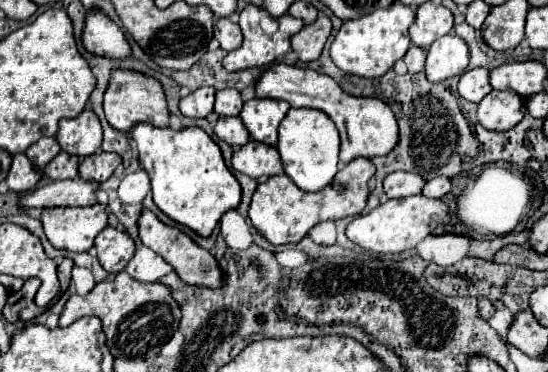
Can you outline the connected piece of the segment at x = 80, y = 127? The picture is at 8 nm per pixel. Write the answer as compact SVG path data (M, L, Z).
M84 110L76 118L60 120L60 130L56 134L60 148L74 156L92 156L102 144L102 126L92 110Z

